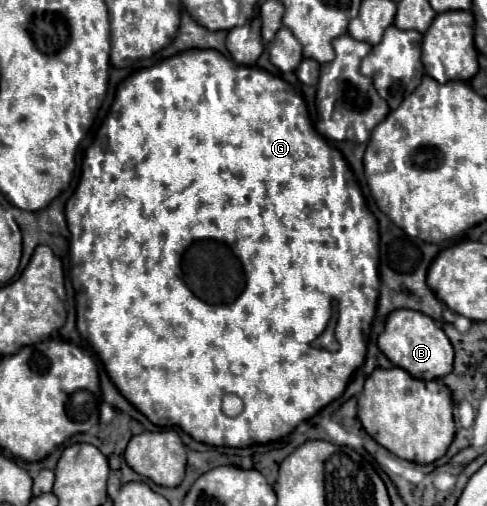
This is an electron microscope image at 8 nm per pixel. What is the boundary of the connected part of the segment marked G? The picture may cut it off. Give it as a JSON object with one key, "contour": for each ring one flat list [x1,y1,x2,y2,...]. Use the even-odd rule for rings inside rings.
{"contour":[[185,50,153,68,142,69,125,78,101,128,99,140,85,152,81,180,67,200,65,218,71,233,70,274,75,292,77,330,97,352,117,390,157,426,179,426,197,442,211,446,247,448,251,444,267,444,287,436,299,422,315,416,323,406,339,398,351,374,365,362,367,334,379,298,377,220,369,212,341,152,313,128,303,96,297,94,289,82,263,68,239,66,217,50],[329,298,339,302,337,340,341,348,337,352,325,352,311,346,311,340,327,326],[227,392,237,394,245,404,245,410,235,418,225,416,221,410,221,398]]}

